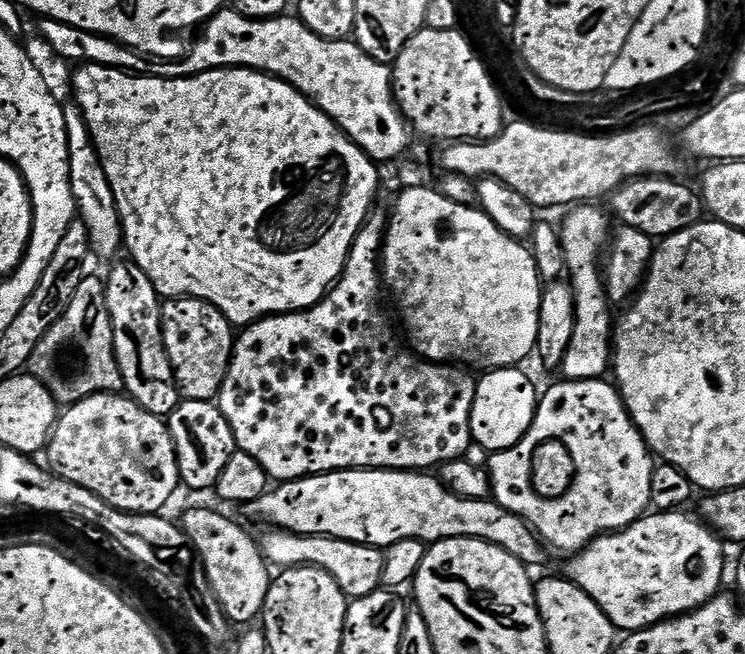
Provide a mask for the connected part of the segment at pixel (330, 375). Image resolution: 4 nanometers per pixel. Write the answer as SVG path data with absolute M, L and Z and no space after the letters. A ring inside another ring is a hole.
M379 210L373 211L368 217L368 221L363 224L358 230L358 234L354 238L352 243L352 249L348 255L348 261L344 263L344 269L342 274L333 284L332 288L326 296L323 296L321 300L313 308L309 308L307 312L281 312L278 316L265 316L262 320L256 320L253 324L247 325L243 329L244 332L235 337L232 346L232 361L228 364L228 373L226 378L222 382L220 387L220 395L218 397L218 403L222 414L226 418L226 422L230 422L230 430L234 430L234 438L236 439L236 447L241 452L250 454L250 458L254 458L254 462L258 462L258 466L262 466L262 470L266 470L266 474L276 482L283 482L285 480L297 480L303 476L317 476L318 474L326 474L327 472L341 472L347 468L390 468L393 470L432 470L437 466L450 462L451 460L459 460L465 455L464 452L468 447L473 447L474 441L472 439L472 427L470 426L470 414L472 413L472 407L474 406L474 394L476 393L477 377L473 375L471 371L465 370L460 366L453 366L451 363L438 364L431 360L425 360L416 355L415 352L409 350L406 347L405 341L400 340L392 333L392 328L388 325L386 317L380 313L380 292L382 293L382 253L384 250L384 238L386 235L386 229L388 227L389 217L384 216Z

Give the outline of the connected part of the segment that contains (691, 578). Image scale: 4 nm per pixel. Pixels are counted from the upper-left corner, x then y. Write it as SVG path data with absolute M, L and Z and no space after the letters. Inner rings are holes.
M656 510L645 514L628 528L591 540L569 559L567 579L586 590L621 633L641 632L671 617L693 612L721 591L725 541L703 519L686 513Z

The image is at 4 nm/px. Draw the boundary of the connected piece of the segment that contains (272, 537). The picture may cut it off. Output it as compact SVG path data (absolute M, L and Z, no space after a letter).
M267 529L258 543L263 550L265 560L273 567L286 569L292 567L317 567L330 573L339 588L350 600L366 598L382 588L382 570L384 552L369 544L346 542L342 539L330 539L329 536L294 535L293 532L280 529Z

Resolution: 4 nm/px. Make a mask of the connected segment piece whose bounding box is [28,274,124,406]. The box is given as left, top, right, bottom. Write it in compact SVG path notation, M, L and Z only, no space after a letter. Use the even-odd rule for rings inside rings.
M96 274L87 276L82 286L74 290L70 306L66 306L62 318L50 326L28 359L31 376L48 387L60 406L76 404L82 398L90 398L99 392L120 392L124 388L114 350L110 310L106 306L105 281L98 277Z

